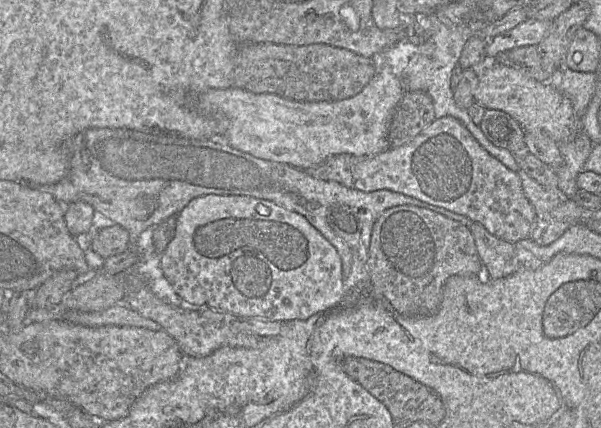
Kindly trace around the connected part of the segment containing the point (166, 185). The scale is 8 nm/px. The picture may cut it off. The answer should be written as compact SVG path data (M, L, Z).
M91 128L91 129L86 129L74 135L73 137L71 137L65 143L65 147L67 148L67 155L69 157L69 170L66 176L60 181L58 181L57 183L37 186L36 188L38 188L42 192L49 193L56 200L58 200L60 203L62 203L65 206L68 206L69 204L78 202L78 201L82 201L82 202L86 202L90 204L94 208L95 212L102 214L106 218L110 219L113 223L123 227L124 229L128 231L129 242L130 242L130 245L132 246L132 248L130 248L129 250L136 250L136 242L138 241L138 238L142 232L144 232L150 227L155 227L161 224L162 222L164 222L167 218L171 216L177 216L179 212L181 212L193 199L197 197L201 197L201 196L209 195L209 194L249 196L249 197L254 197L257 199L272 201L275 204L289 211L296 212L302 215L303 217L305 217L308 220L308 222L314 228L316 228L323 235L323 237L337 250L338 255L340 256L340 259L341 259L342 276L343 276L343 281L344 281L344 279L348 277L351 271L352 251L350 247L343 241L343 239L332 230L332 228L330 227L328 223L327 213L328 213L328 207L330 204L340 202L340 203L350 206L356 211L359 222L360 222L360 226L361 226L360 243L366 249L368 249L369 244L370 244L373 224L377 220L377 218L382 214L382 212L385 211L386 209L399 206L399 205L413 205L413 206L425 208L428 210L430 210L431 206L438 207L435 205L425 203L417 198L410 197L402 193L398 193L398 192L387 190L387 189L380 189L380 190L372 191L372 192L363 192L357 189L346 187L335 181L325 181L325 180L317 179L317 178L312 177L311 175L309 175L307 172L305 172L302 169L290 166L288 164L283 164L283 163L274 162L270 160L264 160L261 158L254 157L249 153L242 152L230 146L228 142L222 138L210 138L210 139L205 139L205 140L196 140L196 139L188 139L188 138L184 138L184 137L180 137L180 136L172 135L172 134L161 134L157 132L144 132L144 131L130 130L130 129L125 129L125 128L118 128L118 129L116 128Z

